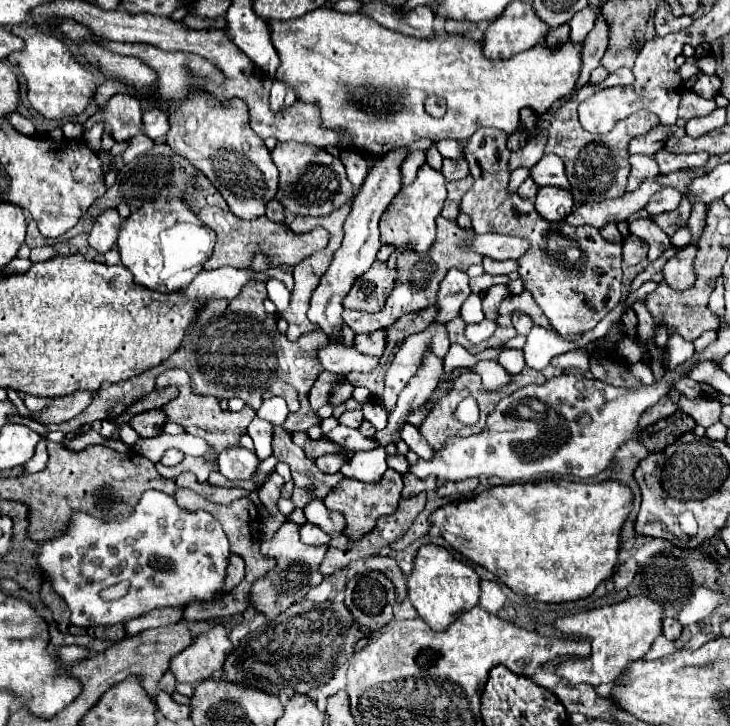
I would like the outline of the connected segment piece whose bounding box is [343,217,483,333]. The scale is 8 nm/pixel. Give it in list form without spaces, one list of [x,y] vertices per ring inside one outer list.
[[[445,217],[437,219],[437,243],[433,245],[433,249],[425,255],[417,255],[417,253],[401,253],[397,257],[397,285],[393,285],[393,293],[389,293],[383,311],[381,313],[361,313],[361,311],[343,311],[343,321],[347,327],[351,327],[355,333],[371,333],[377,331],[385,325],[393,325],[393,321],[397,321],[403,313],[415,313],[425,309],[427,305],[435,305],[437,299],[437,291],[439,291],[439,283],[445,279],[449,269],[461,269],[467,271],[471,265],[481,263],[483,255],[475,253],[473,249],[469,249],[469,245],[465,245],[465,241],[469,241],[469,237],[473,237],[473,229],[463,229],[459,227],[455,221],[449,221]]]

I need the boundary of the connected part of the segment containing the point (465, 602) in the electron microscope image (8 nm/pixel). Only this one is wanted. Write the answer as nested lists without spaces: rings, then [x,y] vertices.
[[[423,545],[415,557],[413,573],[407,577],[409,601],[433,631],[445,631],[457,615],[479,603],[479,581],[479,575],[469,565],[457,561],[447,549],[439,545]]]

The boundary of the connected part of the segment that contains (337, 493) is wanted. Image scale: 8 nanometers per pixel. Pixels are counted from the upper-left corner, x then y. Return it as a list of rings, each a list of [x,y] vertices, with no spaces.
[[[388,468],[385,475],[375,483],[363,483],[363,481],[357,481],[357,479],[339,481],[331,489],[331,493],[323,499],[323,503],[325,503],[327,509],[343,513],[345,519],[347,519],[345,535],[349,535],[351,539],[359,539],[363,533],[369,533],[369,529],[373,529],[373,525],[377,523],[377,519],[381,515],[389,515],[397,509],[401,499],[401,489],[403,489],[401,474]]]

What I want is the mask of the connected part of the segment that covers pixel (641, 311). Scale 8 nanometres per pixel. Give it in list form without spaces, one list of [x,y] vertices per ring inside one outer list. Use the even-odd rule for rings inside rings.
[[[637,299],[637,301],[633,303],[633,311],[637,313],[637,319],[639,319],[637,335],[639,335],[639,339],[653,339],[655,333],[657,333],[657,323],[653,321],[653,317],[651,317],[651,313],[647,311],[647,307],[645,307],[643,301],[645,301],[645,299]]]

